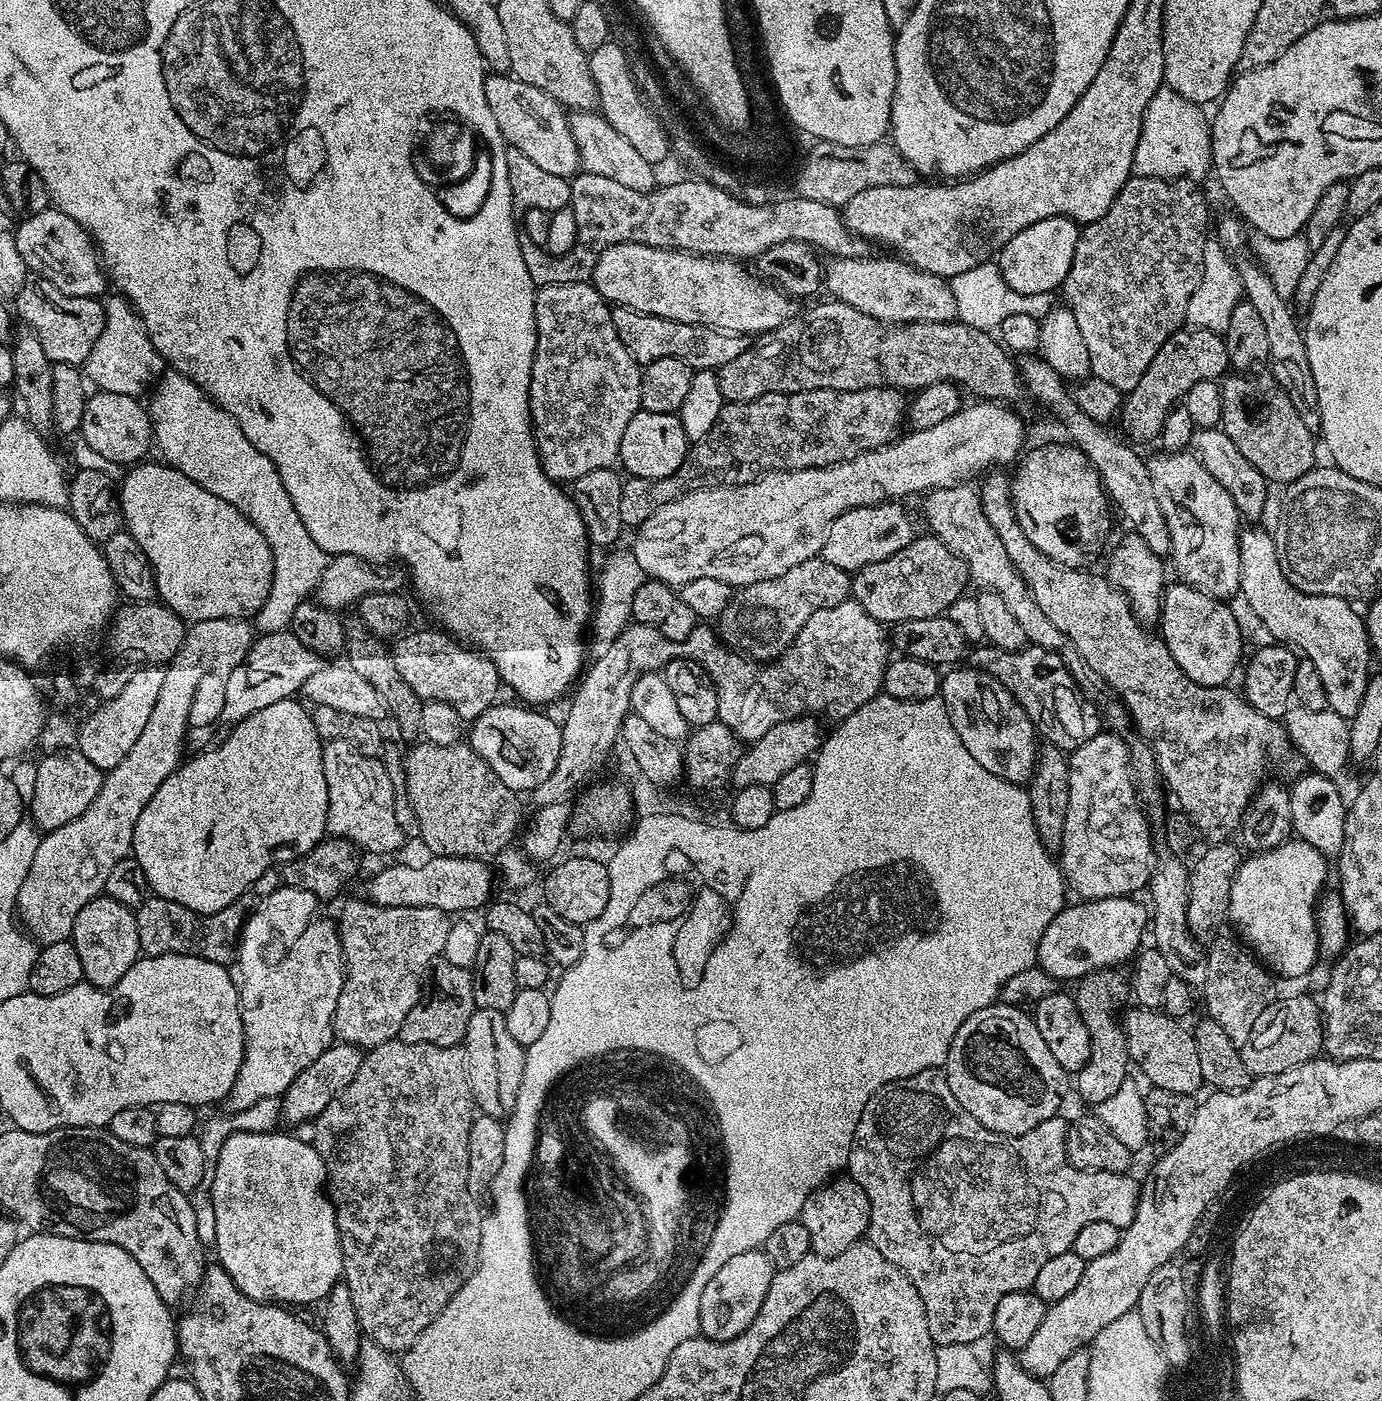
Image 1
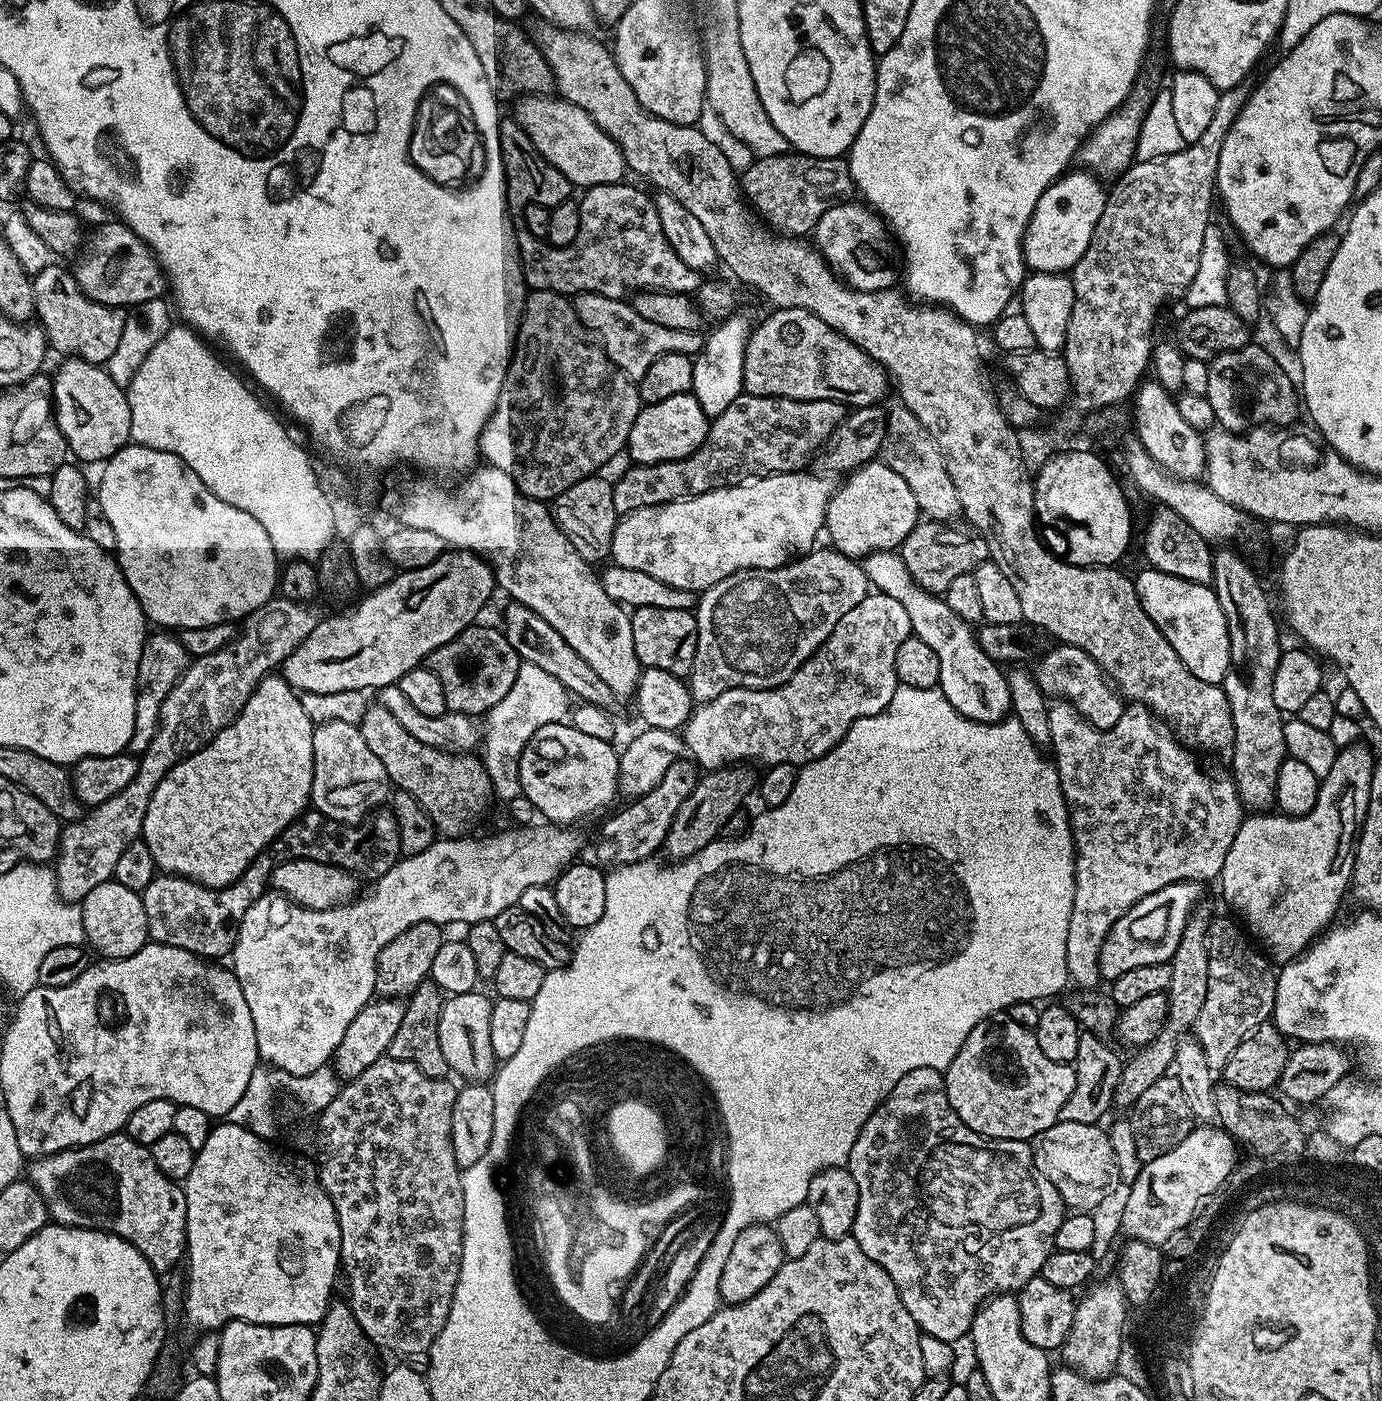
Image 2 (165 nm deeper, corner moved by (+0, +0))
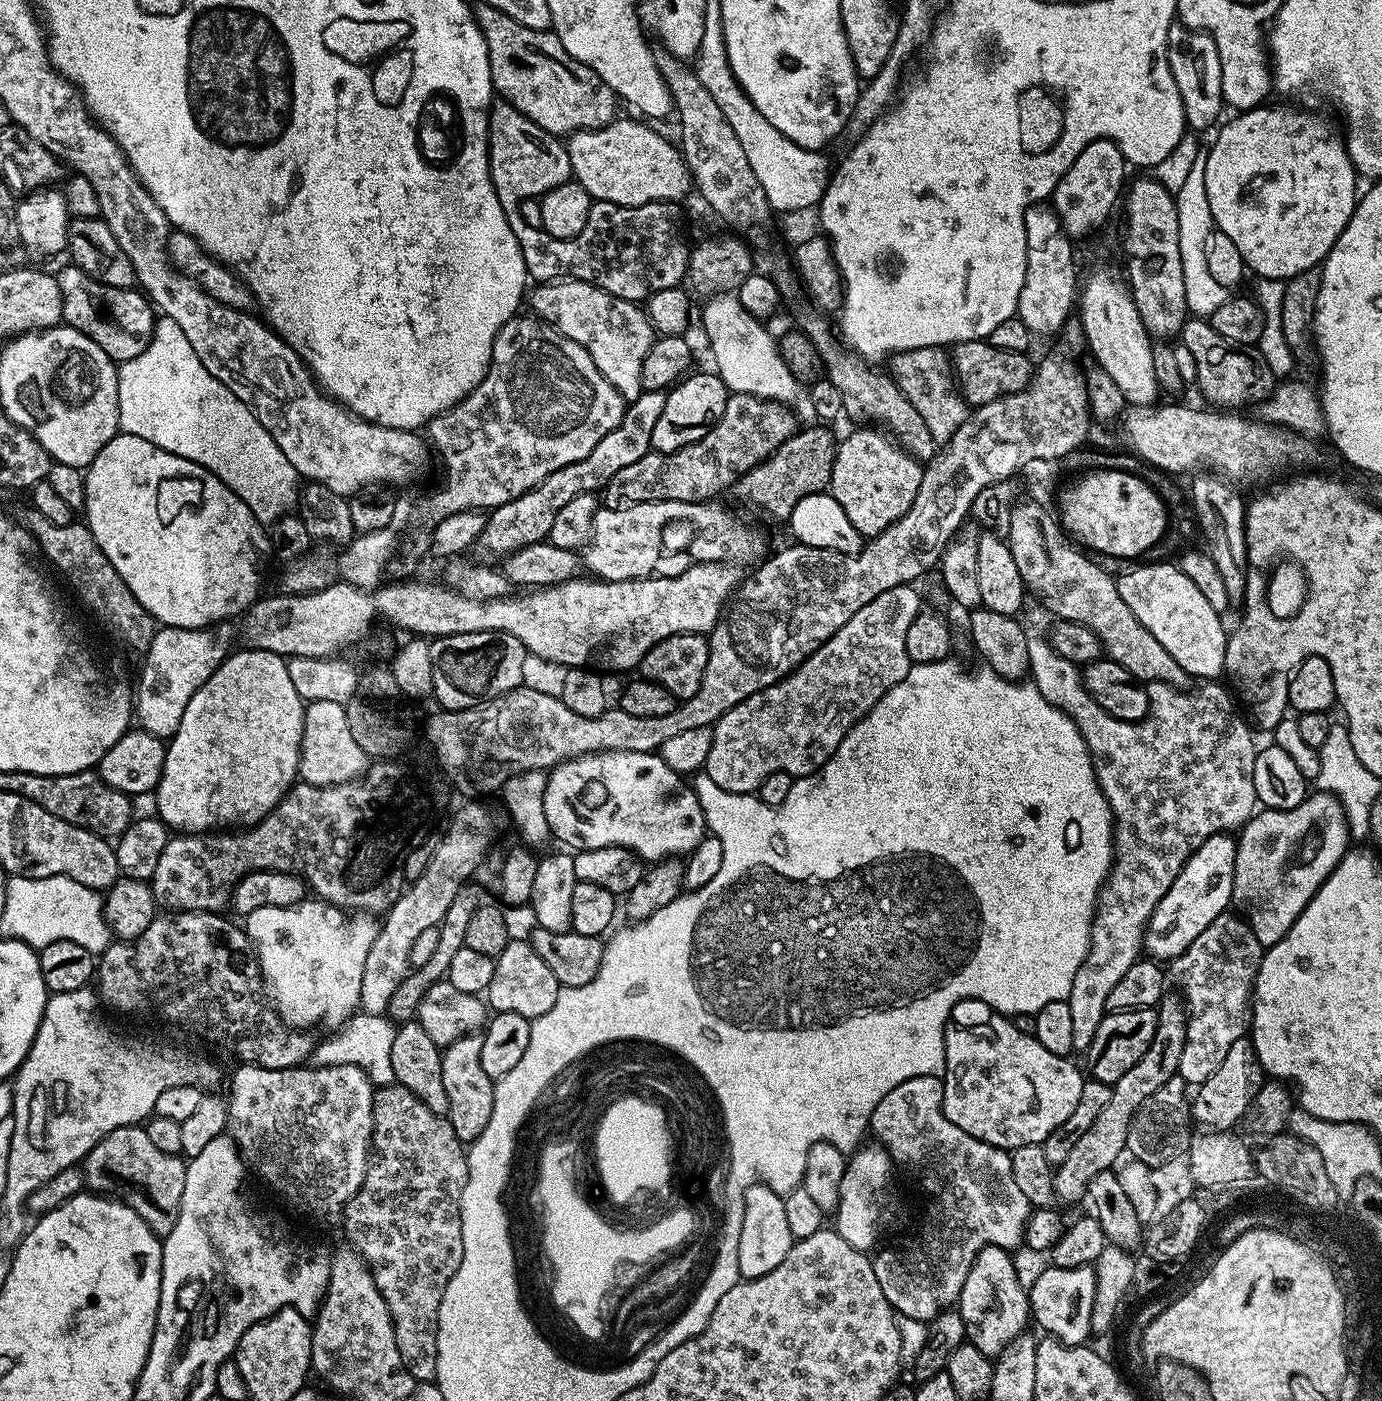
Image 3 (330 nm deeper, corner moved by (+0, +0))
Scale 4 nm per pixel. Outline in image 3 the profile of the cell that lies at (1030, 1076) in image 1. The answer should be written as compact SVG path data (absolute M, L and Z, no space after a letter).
M992 1014L989 1017L985 1024L980 1024L977 1028L955 1028L955 1026L949 1026L944 1029L946 1066L944 1067L942 1079L946 1085L944 1090L944 1113L946 1118L950 1118L950 1122L954 1122L954 1126L966 1130L966 1134L970 1134L995 1148L1011 1150L1022 1146L1030 1146L1031 1144L1043 1145L1044 1140L1050 1138L1050 1134L1059 1132L1062 1122L1066 1122L1066 1118L1070 1118L1070 1114L1074 1114L1074 1106L1078 1106L1078 1098L1082 1095L1082 1086L1086 1079L1085 1073L1083 1071L1080 1073L1071 1064L1073 1061L1069 1057L1050 1054L1050 1050L1046 1050L1046 1046L1042 1046L1042 1042L1038 1042L1035 1035L1019 1031L1009 1017L999 1014Z

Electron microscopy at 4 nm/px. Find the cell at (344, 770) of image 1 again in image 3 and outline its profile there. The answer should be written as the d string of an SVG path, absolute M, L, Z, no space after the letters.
M314 702L305 707L299 775L303 783L323 788L345 784L351 780L359 780L369 767L368 753L362 750L362 746L358 746L358 742L354 742L354 734L350 734L345 705L338 702Z

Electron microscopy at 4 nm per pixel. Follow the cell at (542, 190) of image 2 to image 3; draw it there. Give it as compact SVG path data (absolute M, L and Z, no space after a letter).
M500 102L491 109L488 118L488 165L492 175L492 185L504 202L504 210L509 214L520 211L523 200L543 198L550 190L569 183L573 179L570 166L570 154L565 141L558 136L550 135L542 126L538 126L530 118L526 118L517 108Z

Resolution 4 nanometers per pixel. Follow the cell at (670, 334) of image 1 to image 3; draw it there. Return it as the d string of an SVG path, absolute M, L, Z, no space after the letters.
M560 279L553 283L537 283L531 289L531 311L547 324L553 324L566 338L578 342L594 358L594 366L602 370L602 378L622 394L625 402L637 400L641 394L642 362L658 333L639 303L623 300L590 282Z

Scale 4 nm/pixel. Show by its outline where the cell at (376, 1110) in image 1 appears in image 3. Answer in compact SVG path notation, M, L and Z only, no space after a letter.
M395 1082L388 1087L377 1087L375 1093L374 1126L372 1127L372 1152L374 1155L371 1157L366 1170L366 1178L362 1182L358 1194L348 1203L347 1213L342 1220L342 1228L348 1231L347 1243L355 1248L363 1260L368 1263L374 1282L390 1310L394 1322L394 1334L398 1342L398 1354L402 1354L402 1362L406 1366L406 1370L410 1370L410 1374L417 1382L432 1382L435 1381L436 1367L438 1366L436 1331L438 1330L438 1310L442 1306L442 1294L446 1294L446 1286L450 1282L450 1278L454 1278L458 1266L462 1266L462 1250L464 1247L462 1246L460 1199L462 1198L464 1183L468 1177L468 1157L465 1145L458 1138L458 1134L454 1134L454 1126L449 1122L447 1115L430 1110L430 1106L426 1106L426 1102L422 1102L410 1090Z

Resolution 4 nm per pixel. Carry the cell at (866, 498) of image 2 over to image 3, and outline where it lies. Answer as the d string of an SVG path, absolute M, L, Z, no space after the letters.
M860 426L855 430L836 445L830 491L838 506L846 510L854 530L871 538L910 510L910 502L914 502L914 494L922 486L924 470L921 461L893 442L887 431L876 426Z

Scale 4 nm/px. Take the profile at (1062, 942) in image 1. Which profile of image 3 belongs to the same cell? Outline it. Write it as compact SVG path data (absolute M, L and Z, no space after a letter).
M1219 832L1206 838L1206 842L1190 854L1184 869L1178 878L1174 878L1170 890L1166 890L1144 929L1142 948L1151 959L1157 962L1175 960L1187 950L1190 942L1194 942L1194 938L1198 938L1198 934L1202 934L1202 930L1206 930L1206 926L1210 926L1210 922L1214 922L1214 918L1229 911L1234 886L1236 842L1235 835Z

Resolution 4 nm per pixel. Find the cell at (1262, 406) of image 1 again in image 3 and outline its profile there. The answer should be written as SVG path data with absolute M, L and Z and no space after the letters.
M1189 318L1178 337L1179 343L1190 350L1196 367L1195 387L1209 400L1209 405L1220 410L1240 410L1243 404L1259 405L1272 393L1278 383L1277 373L1264 361L1259 347L1235 344L1218 334L1204 318Z

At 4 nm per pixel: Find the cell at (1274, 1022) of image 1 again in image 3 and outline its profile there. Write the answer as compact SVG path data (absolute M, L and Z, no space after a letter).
M1245 1038L1234 1042L1234 1046L1230 1046L1230 1051L1222 1061L1222 1066L1218 1066L1218 1070L1214 1070L1214 1074L1210 1074L1210 1078L1206 1078L1206 1082L1202 1082L1195 1089L1190 1100L1193 1121L1197 1125L1204 1124L1200 1126L1205 1129L1217 1132L1235 1129L1244 1119L1252 1099L1265 1082L1266 1073L1254 1054L1251 1039Z

